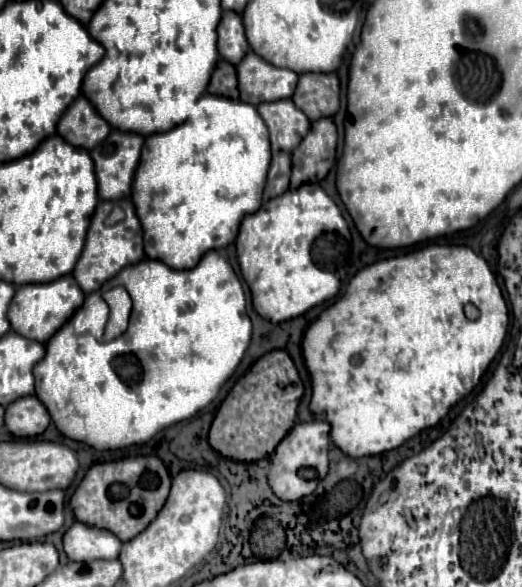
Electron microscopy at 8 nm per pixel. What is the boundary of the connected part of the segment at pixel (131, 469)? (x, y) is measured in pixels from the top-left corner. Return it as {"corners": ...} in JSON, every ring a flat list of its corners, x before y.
{"corners":[[158,456,126,458,92,466,76,488,70,508,78,522,106,528,120,536,122,542,128,542,156,518,168,498,168,490,170,474]]}

